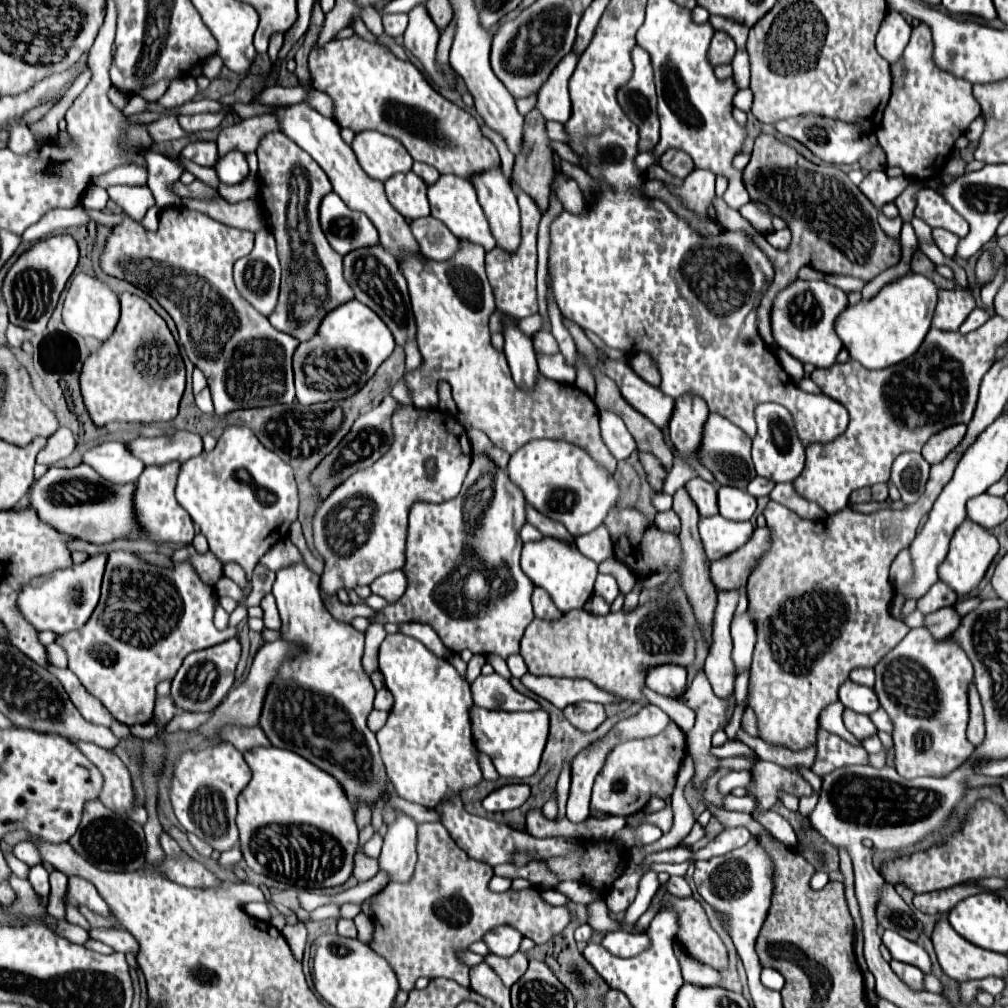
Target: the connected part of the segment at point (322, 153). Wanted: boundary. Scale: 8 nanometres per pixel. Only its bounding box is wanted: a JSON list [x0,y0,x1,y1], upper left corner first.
[273,104,419,258]

